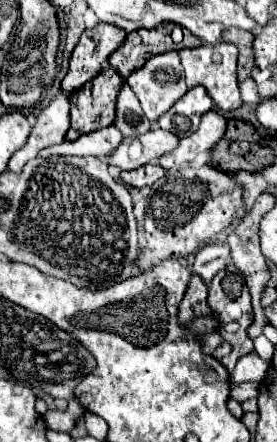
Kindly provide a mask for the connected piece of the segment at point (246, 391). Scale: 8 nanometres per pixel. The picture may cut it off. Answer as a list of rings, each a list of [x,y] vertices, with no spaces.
[[[242,383],[242,385],[234,385],[230,389],[230,397],[240,403],[244,403],[250,397],[256,397],[256,393],[258,393],[258,383]]]

